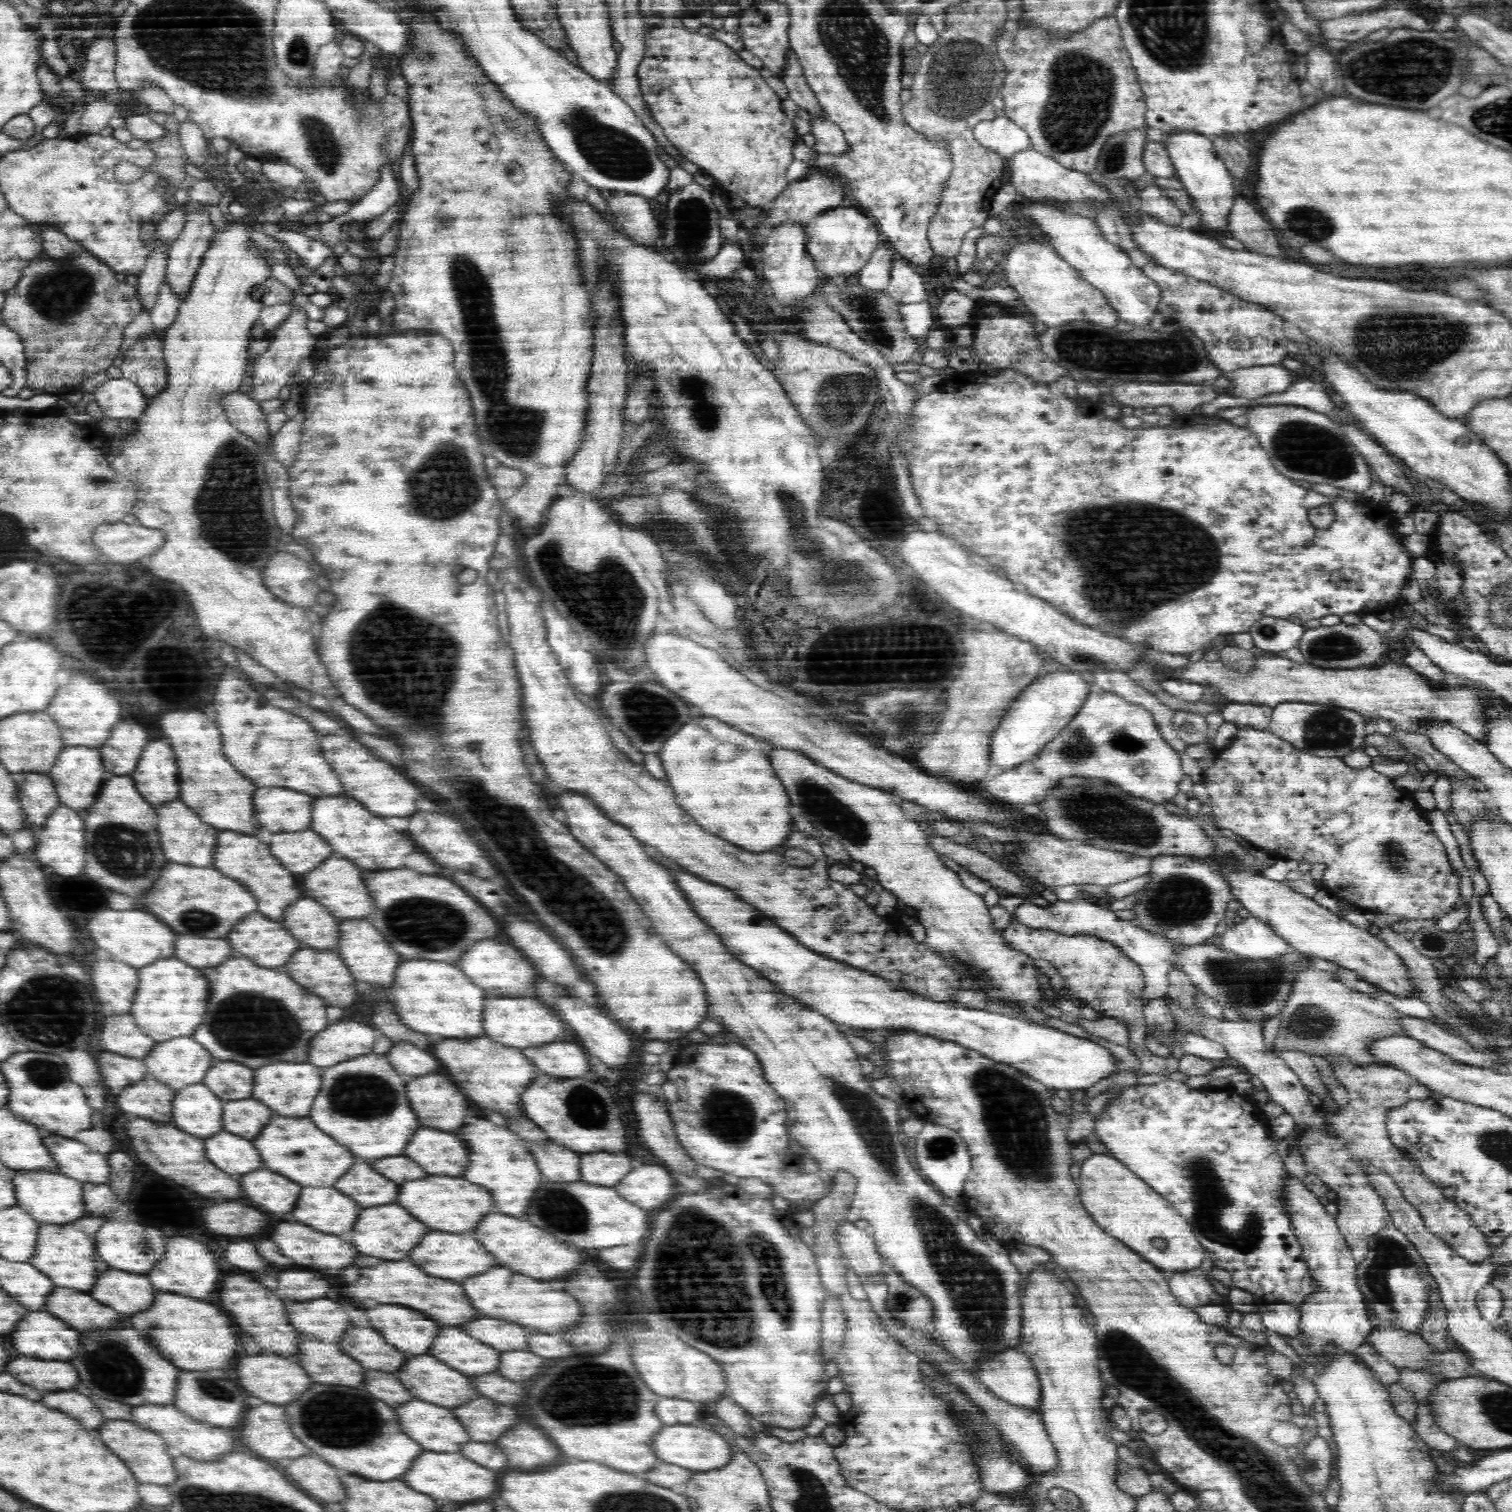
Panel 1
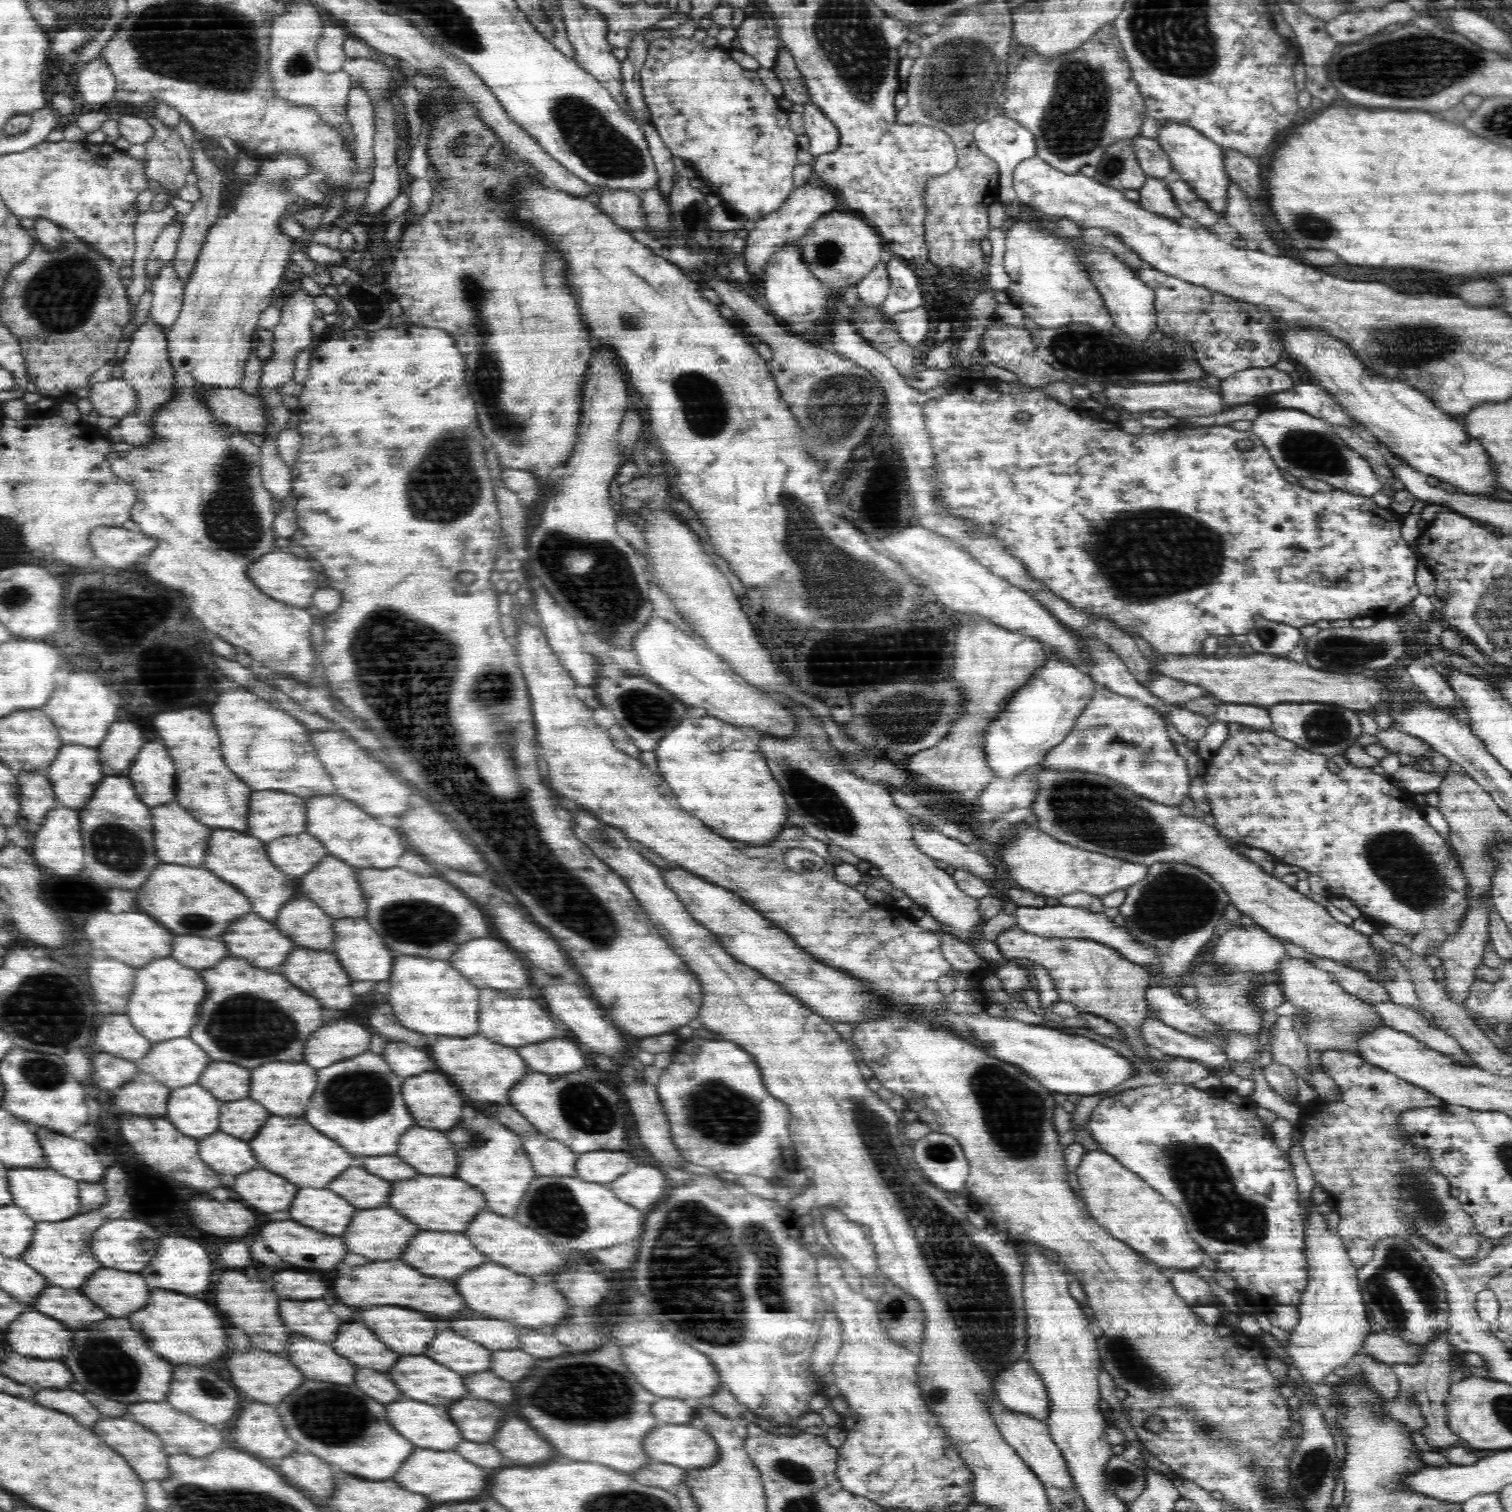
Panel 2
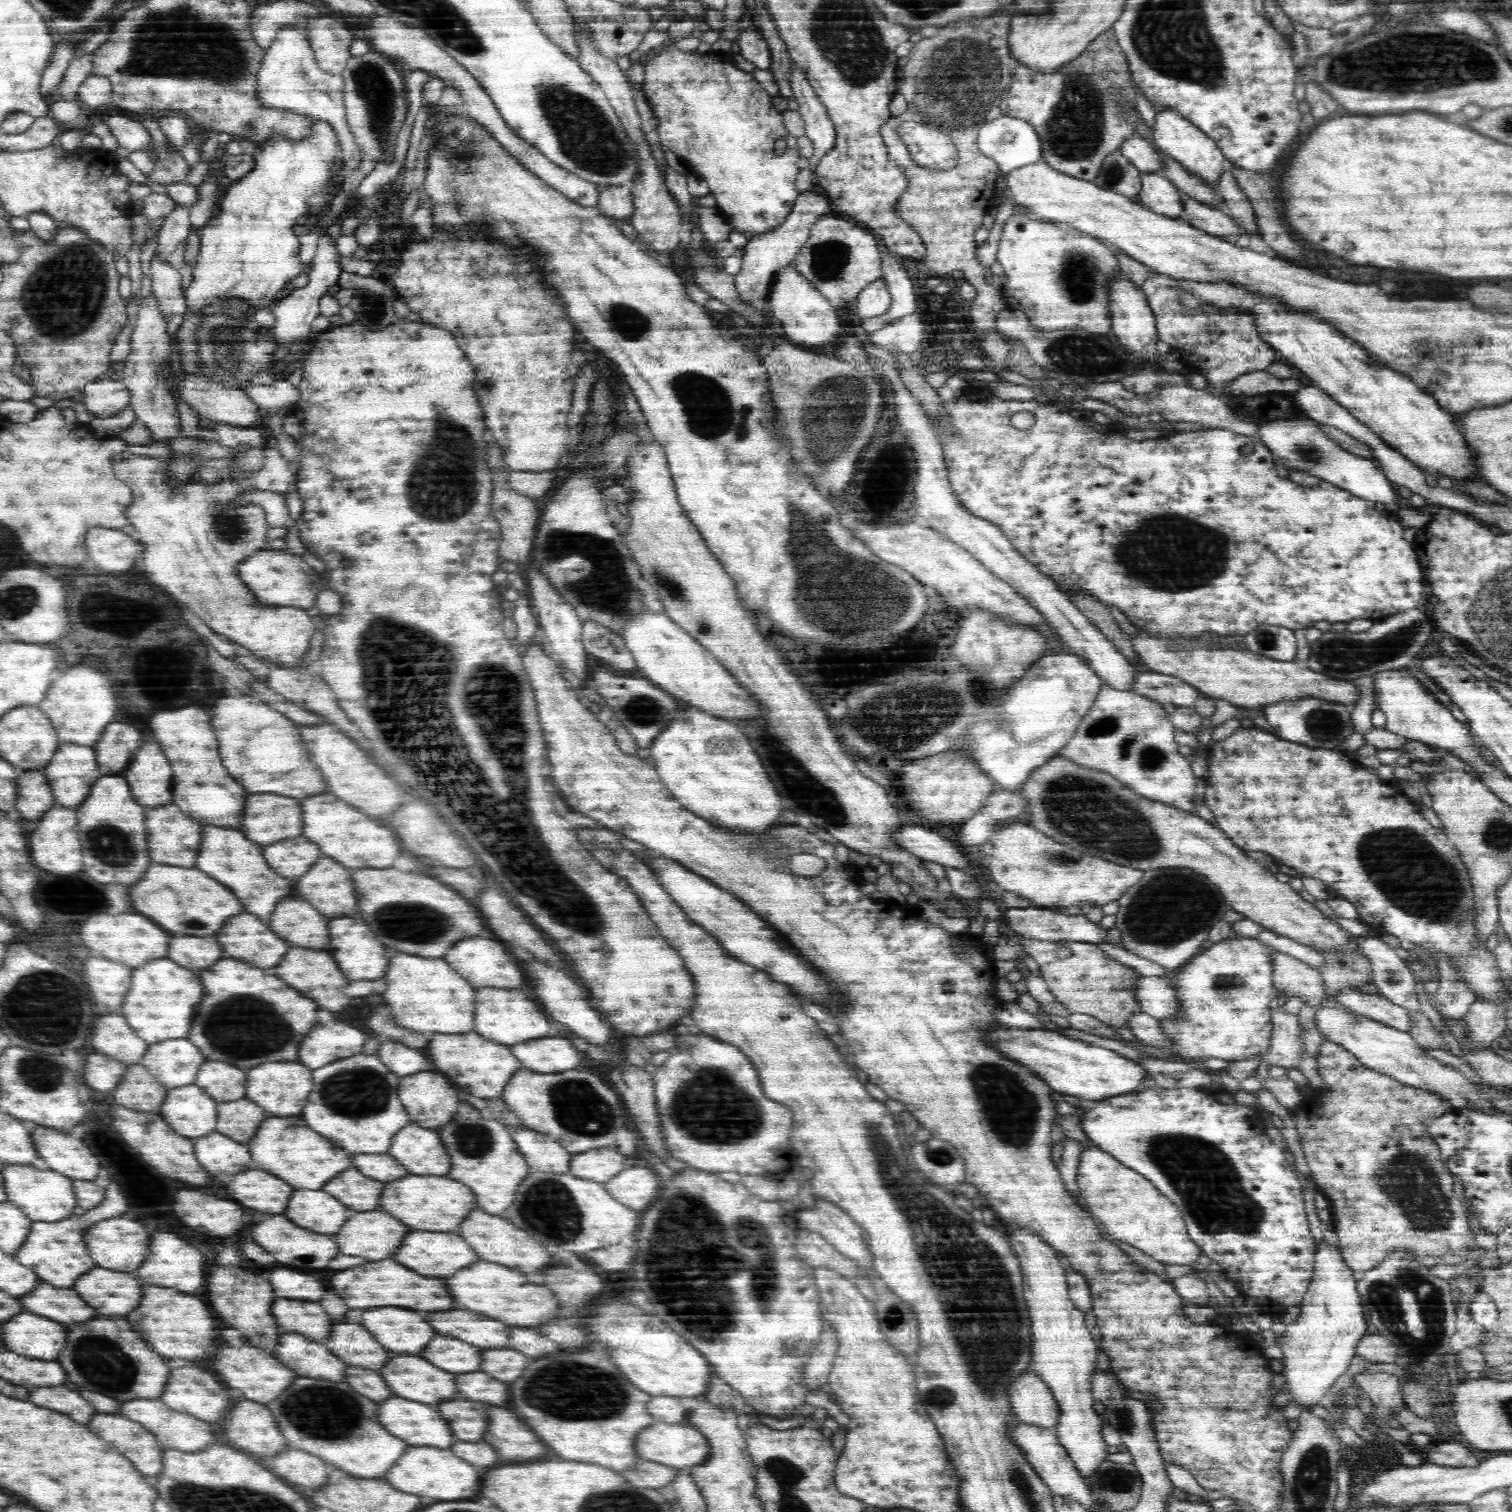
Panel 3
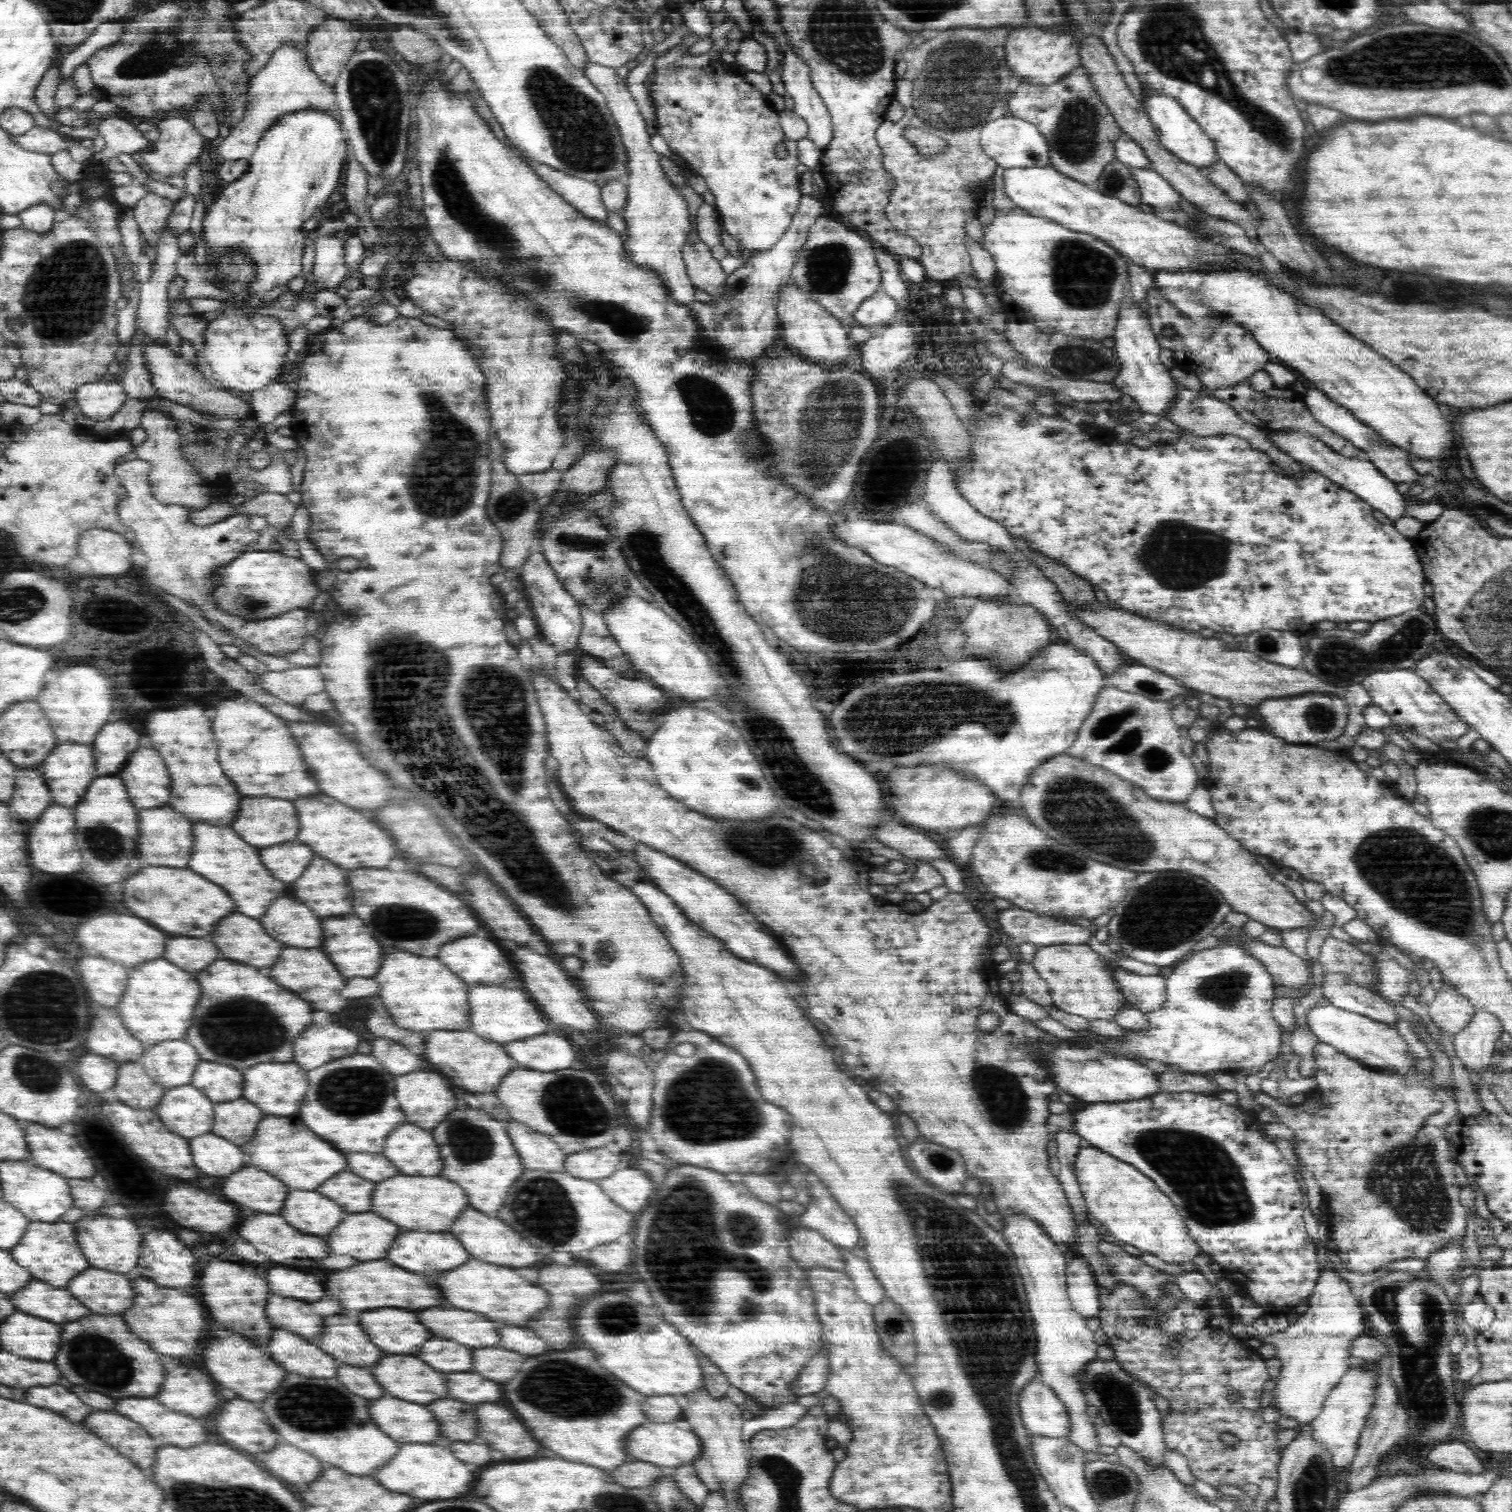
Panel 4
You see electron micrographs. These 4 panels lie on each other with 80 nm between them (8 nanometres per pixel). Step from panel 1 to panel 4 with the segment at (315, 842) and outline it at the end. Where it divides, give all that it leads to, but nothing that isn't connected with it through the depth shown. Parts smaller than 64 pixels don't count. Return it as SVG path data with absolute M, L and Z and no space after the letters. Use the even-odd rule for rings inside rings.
M286 842L262 850L262 864L266 864L266 868L274 876L278 876L278 880L286 882L292 882L298 876L302 876L312 858L312 848L300 842Z

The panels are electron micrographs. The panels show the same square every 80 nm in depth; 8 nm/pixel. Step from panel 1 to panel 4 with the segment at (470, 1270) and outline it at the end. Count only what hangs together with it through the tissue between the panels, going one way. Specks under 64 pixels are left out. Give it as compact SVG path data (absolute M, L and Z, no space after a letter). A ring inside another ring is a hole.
M406 1232L398 1236L386 1258L410 1272L432 1274L462 1266L472 1256L452 1234Z

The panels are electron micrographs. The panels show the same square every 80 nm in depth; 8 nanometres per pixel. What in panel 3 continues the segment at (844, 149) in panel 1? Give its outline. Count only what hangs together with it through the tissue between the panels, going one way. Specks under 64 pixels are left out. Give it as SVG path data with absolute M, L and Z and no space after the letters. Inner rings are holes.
M794 65L791 70L790 87L794 93L794 100L798 102L797 111L804 119L806 138L814 145L814 156L810 160L810 170L816 166L826 154L833 149L837 132L830 115L827 114L826 107L819 102L818 96L807 83L806 74Z

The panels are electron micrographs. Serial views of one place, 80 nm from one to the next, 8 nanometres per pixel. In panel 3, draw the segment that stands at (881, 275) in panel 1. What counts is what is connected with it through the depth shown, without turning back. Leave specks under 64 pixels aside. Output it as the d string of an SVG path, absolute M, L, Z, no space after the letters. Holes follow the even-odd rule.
M882 278L868 284L858 294L856 314L862 318L882 316L892 304L891 294Z

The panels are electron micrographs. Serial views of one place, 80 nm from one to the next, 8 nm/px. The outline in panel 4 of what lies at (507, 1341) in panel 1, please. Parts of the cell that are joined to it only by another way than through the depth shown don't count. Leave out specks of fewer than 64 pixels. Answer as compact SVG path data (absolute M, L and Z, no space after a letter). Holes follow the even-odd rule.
M428 1308L426 1312L418 1312L418 1316L422 1316L422 1324L426 1324L434 1336L456 1340L474 1348L498 1346L500 1324L486 1320L476 1312L460 1308Z

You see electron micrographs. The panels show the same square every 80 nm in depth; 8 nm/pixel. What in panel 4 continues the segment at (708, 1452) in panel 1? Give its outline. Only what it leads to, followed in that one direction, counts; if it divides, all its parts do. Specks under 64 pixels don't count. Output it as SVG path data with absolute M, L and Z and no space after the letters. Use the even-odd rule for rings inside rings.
M648 1423L636 1427L627 1441L626 1453L633 1460L651 1462L663 1467L682 1466L700 1458L702 1454L702 1442L697 1433L692 1429L682 1430L674 1423Z

